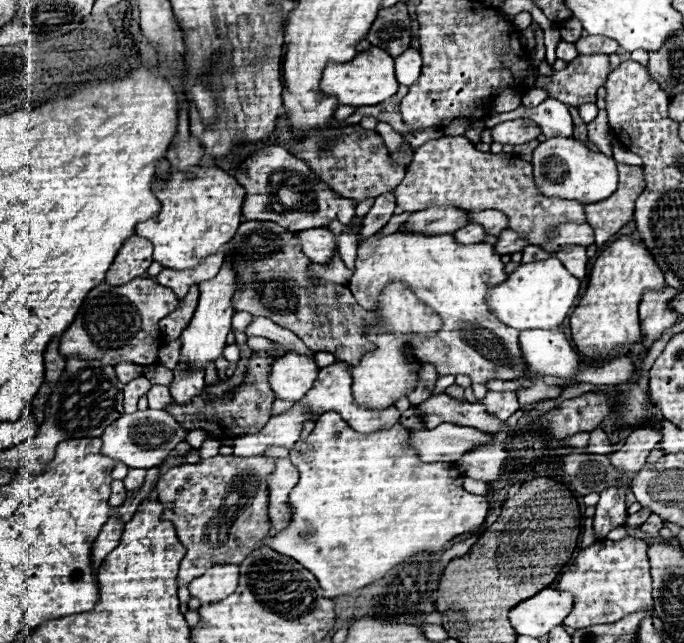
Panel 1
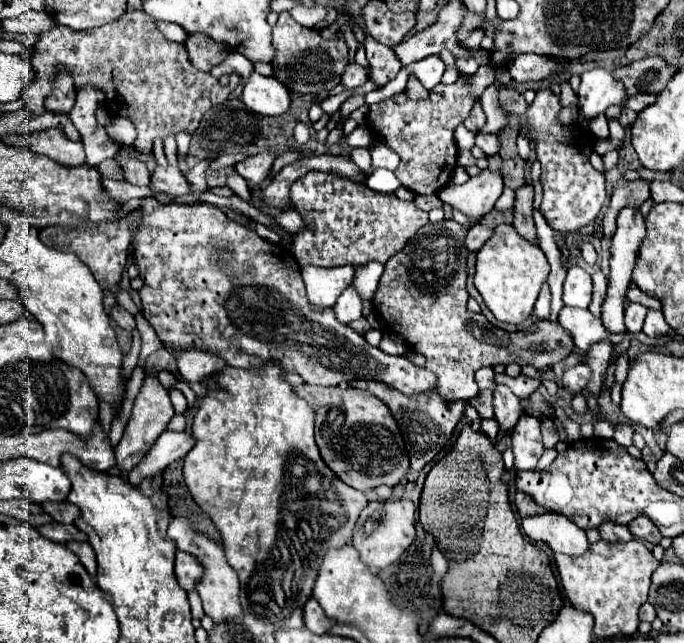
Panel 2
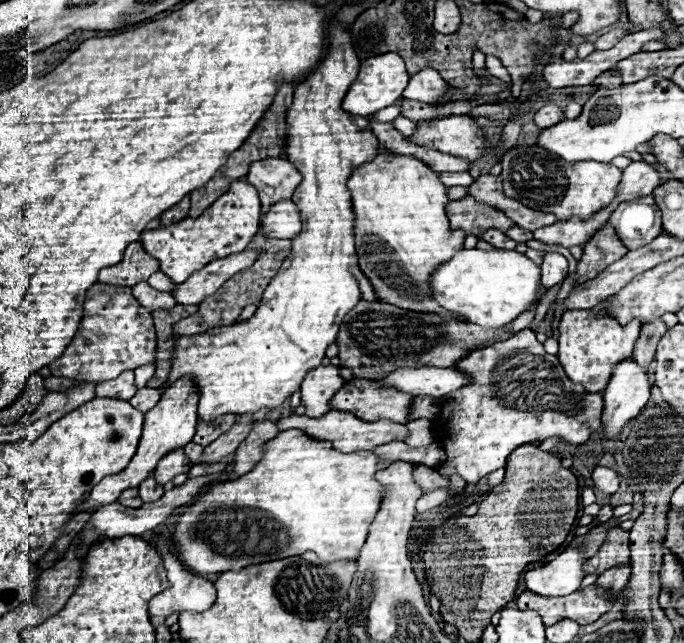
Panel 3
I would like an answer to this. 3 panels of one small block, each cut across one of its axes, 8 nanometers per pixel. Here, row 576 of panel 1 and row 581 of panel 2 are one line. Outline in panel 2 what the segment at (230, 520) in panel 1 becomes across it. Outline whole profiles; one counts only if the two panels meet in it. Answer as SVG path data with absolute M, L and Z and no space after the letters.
M176 552L176 580L184 590L194 590L196 582L202 574L202 566L198 566L198 560L186 552Z

